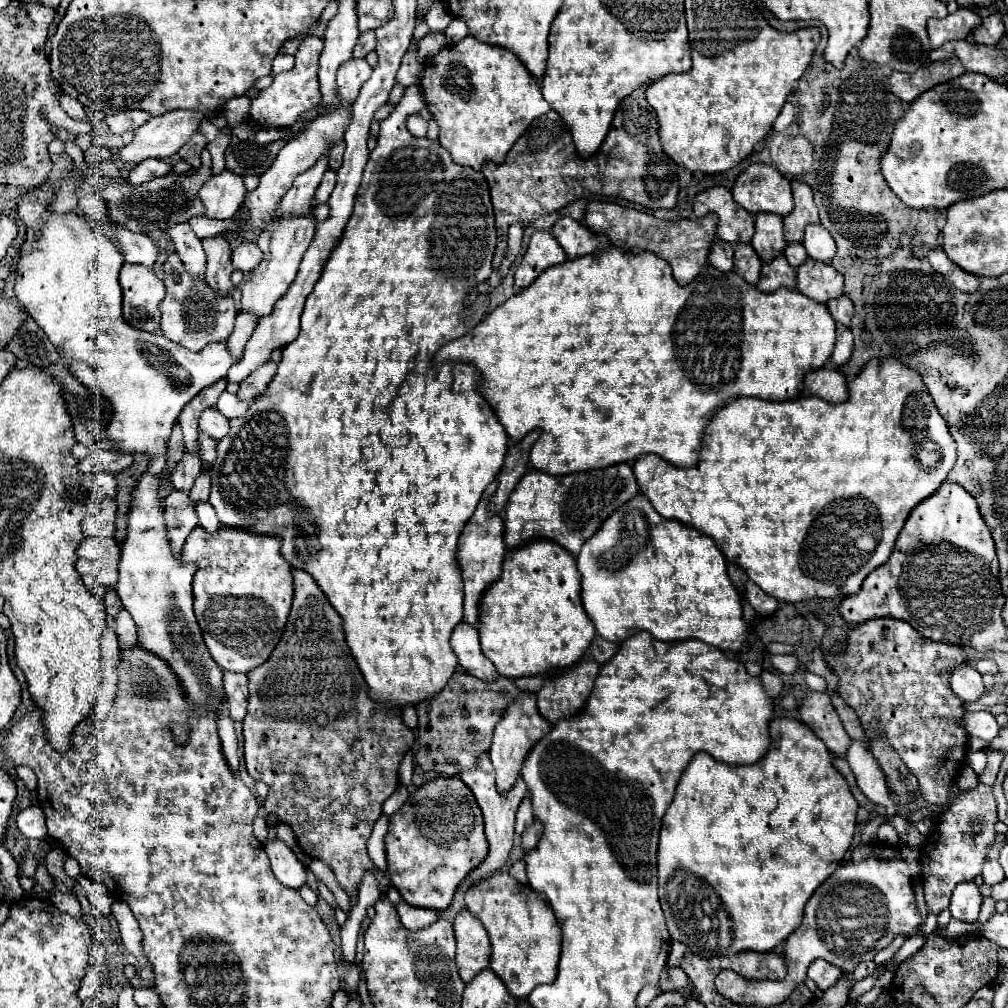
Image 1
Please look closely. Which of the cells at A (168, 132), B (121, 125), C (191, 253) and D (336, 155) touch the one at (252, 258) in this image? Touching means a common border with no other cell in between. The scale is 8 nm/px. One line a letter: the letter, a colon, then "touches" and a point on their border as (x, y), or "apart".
A: apart
B: apart
C: apart
D: apart

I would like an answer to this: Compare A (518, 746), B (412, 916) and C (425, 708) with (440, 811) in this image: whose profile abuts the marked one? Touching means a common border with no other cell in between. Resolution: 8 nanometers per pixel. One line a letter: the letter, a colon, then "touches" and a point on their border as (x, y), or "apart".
A: apart
B: touches (418, 906)
C: touches (447, 776)

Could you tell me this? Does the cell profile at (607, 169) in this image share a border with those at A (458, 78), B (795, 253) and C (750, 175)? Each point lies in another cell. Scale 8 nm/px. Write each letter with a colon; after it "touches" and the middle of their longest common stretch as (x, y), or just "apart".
A: touches (514, 142)
B: apart
C: apart

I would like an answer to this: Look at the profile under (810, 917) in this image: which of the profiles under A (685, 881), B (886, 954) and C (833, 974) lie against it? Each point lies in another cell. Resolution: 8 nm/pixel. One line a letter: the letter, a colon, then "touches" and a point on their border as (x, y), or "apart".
A: touches (816, 889)
B: touches (890, 943)
C: touches (828, 963)

